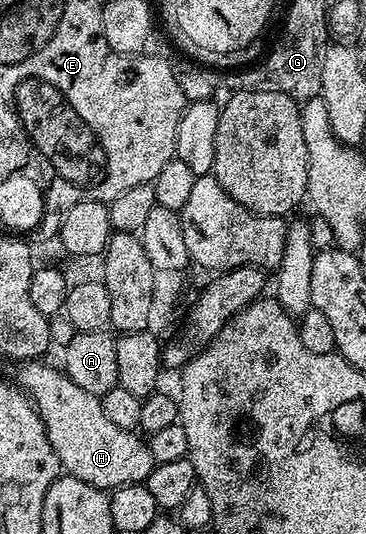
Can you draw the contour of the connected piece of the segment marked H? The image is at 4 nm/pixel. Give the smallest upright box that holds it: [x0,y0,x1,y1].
[16,359,155,490]

